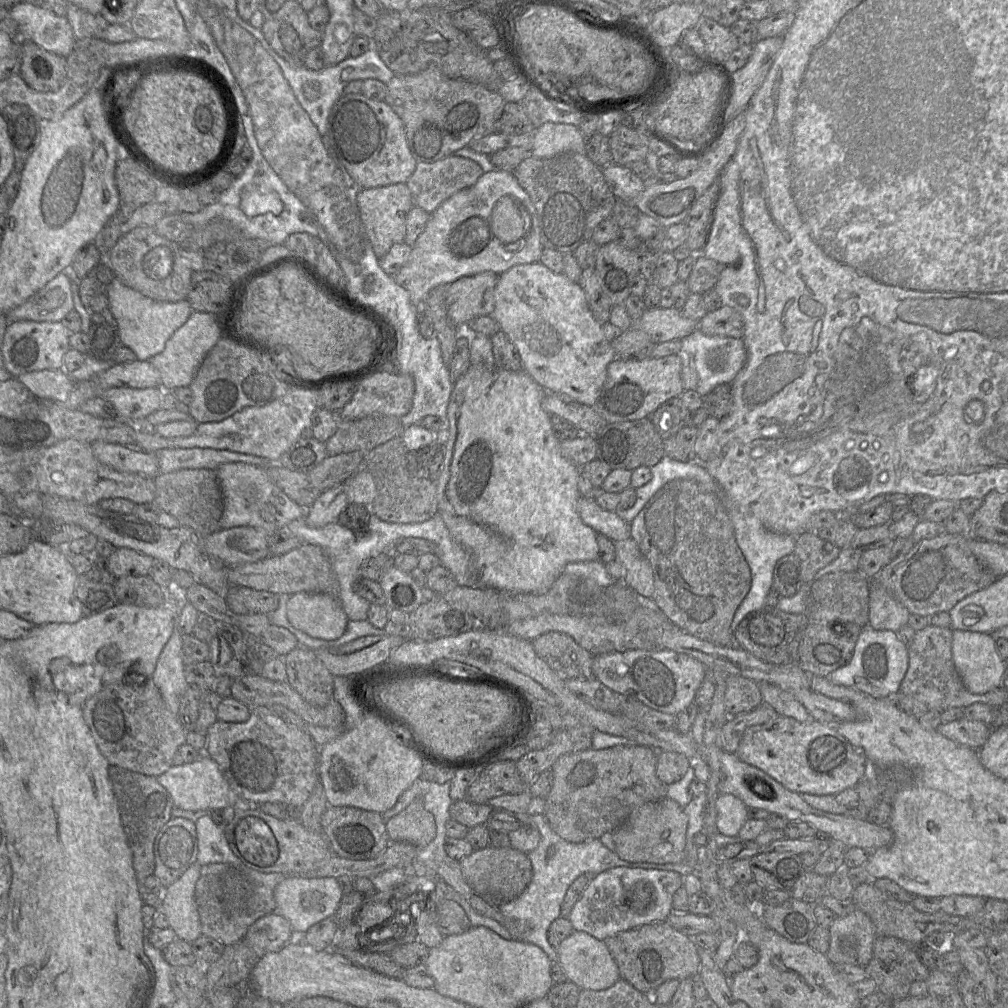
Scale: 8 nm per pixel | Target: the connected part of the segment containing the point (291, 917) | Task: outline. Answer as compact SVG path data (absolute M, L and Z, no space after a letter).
M287 876L274 890L276 912L286 918L296 935L303 935L317 922L334 916L343 897L341 887L336 878L306 878Z

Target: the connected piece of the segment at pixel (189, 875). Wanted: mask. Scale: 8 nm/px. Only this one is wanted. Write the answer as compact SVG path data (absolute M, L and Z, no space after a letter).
M195 862L174 883L164 889L161 907L158 909L165 914L169 928L173 929L176 937L189 943L202 936L200 917L195 902L195 885L199 879L201 867L202 865Z

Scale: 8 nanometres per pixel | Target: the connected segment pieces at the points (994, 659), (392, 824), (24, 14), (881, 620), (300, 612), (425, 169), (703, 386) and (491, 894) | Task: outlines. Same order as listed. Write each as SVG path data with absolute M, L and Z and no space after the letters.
M953 630L952 656L963 685L974 694L1000 686L1006 668L989 633Z
M420 796L389 819L385 827L390 842L407 842L418 849L426 847L436 834L434 817L423 807Z
M20 1L8 9L18 24L21 40L29 40L45 50L64 56L75 48L75 36L65 16L58 16L43 6Z
M869 582L869 624L874 630L897 632L908 624L910 612L879 583Z
M327 593L291 595L286 604L286 615L294 628L323 640L340 638L349 621L339 599Z
M450 155L433 163L417 163L416 169L407 180L406 185L412 194L414 206L432 213L453 194L474 185L483 173L482 168L473 160Z
M698 328L681 339L679 355L682 361L682 383L684 390L694 390L702 397L720 384L730 384L746 363L747 351L742 338L712 336Z
M487 846L474 850L470 855L459 860L464 879L475 894L484 900L499 906L517 899L529 886L533 869L528 855L514 848L493 848Z

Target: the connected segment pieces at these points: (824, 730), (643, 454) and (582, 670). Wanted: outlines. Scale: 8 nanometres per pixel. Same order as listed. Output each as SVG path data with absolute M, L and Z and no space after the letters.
M778 716L765 724L749 727L743 734L735 754L743 762L771 776L786 789L798 794L833 795L854 787L868 774L869 762L863 751L853 746L837 730L836 725L811 719L799 722L787 716Z
M650 418L634 421L608 423L597 435L597 459L607 463L612 470L633 471L640 466L653 467L665 455L664 441Z
M549 632L532 641L536 654L563 679L595 679L592 672L594 655L564 633Z

